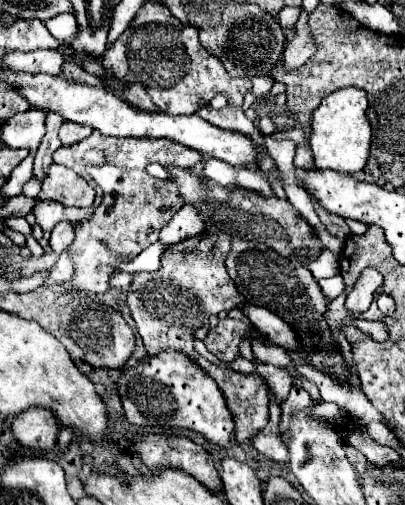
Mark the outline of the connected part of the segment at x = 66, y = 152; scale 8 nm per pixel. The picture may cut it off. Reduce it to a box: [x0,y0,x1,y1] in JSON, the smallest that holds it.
[54,130,204,176]

